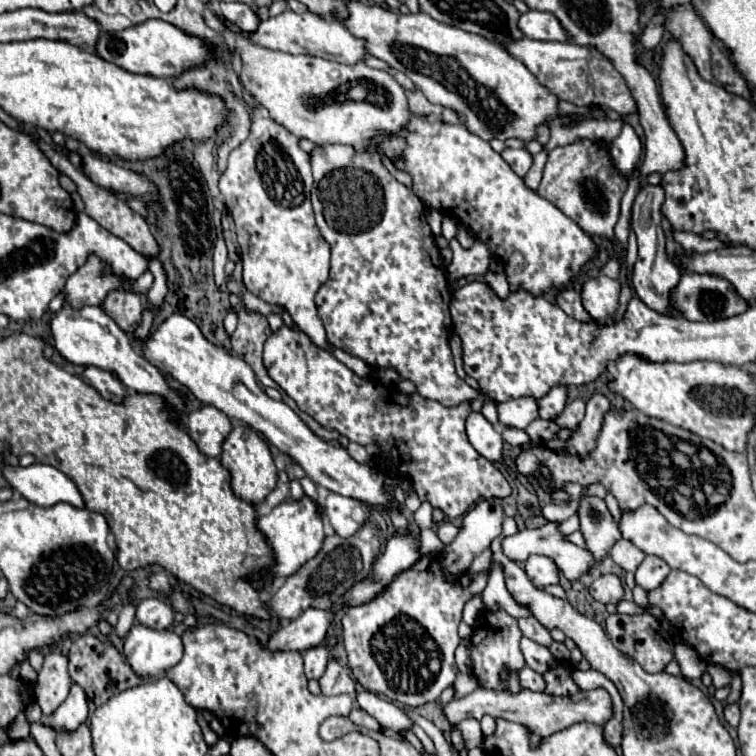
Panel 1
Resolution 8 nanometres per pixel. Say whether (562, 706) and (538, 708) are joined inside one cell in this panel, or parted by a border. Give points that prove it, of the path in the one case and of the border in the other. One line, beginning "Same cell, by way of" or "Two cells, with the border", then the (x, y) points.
Same cell, by way of (550, 709)

